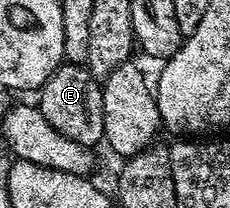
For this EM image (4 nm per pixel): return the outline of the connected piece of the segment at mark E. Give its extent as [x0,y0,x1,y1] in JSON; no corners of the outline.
[38,64,104,149]

